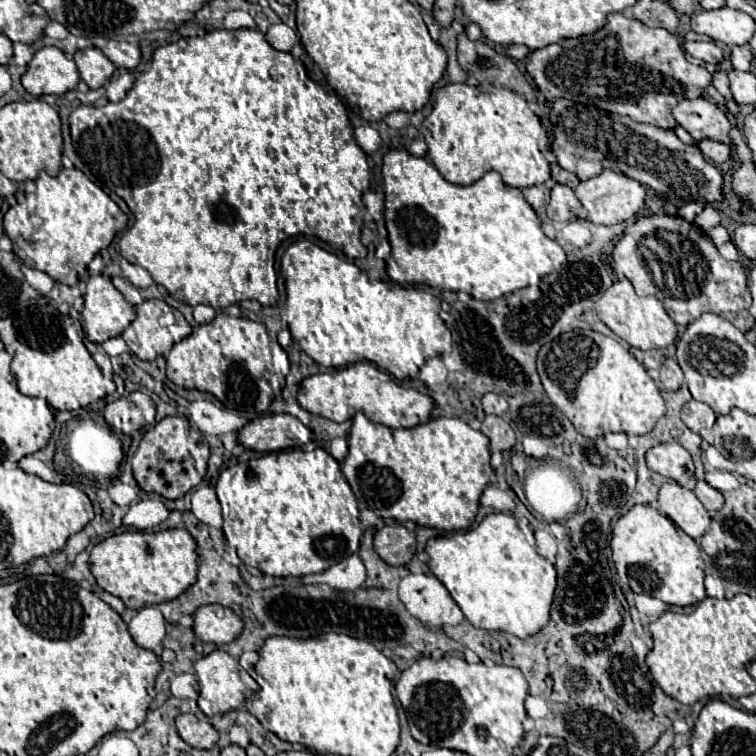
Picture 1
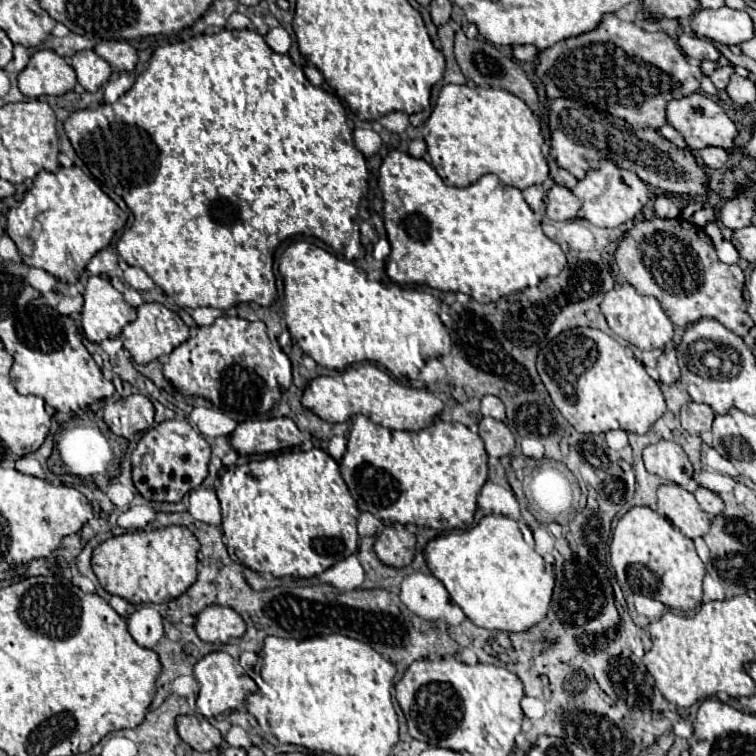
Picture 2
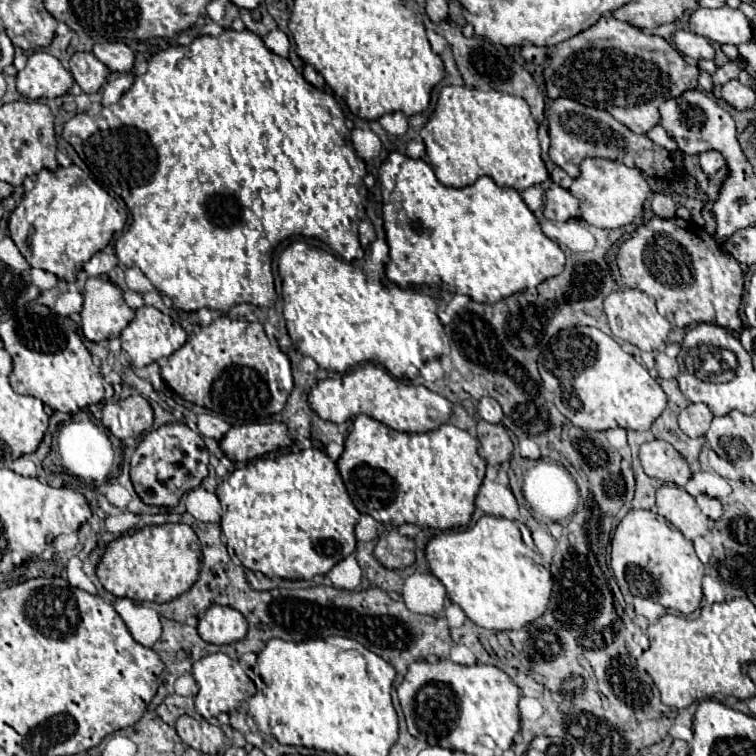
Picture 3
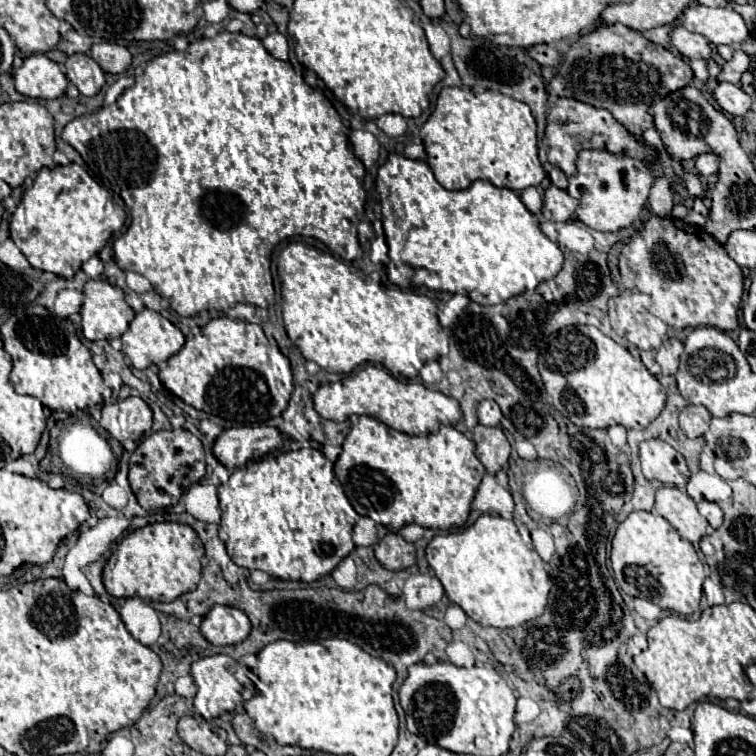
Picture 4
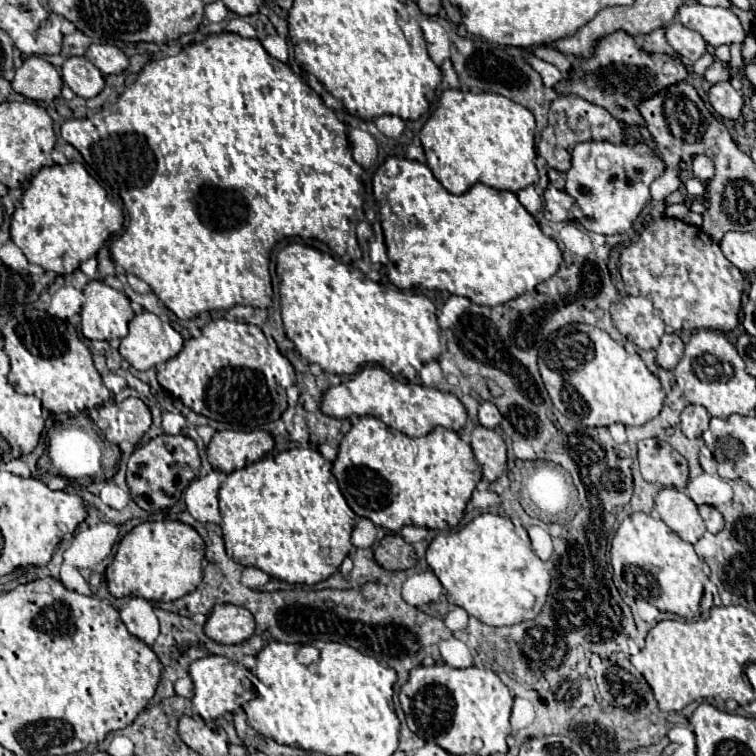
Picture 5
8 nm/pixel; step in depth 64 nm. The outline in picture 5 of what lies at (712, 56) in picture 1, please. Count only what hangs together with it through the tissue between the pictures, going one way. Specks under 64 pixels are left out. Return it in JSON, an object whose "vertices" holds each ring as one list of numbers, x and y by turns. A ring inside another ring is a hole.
{"vertices":[[674,22,666,28,666,40,682,58,688,58,692,62,706,54,704,38,698,32,688,30,680,22]]}

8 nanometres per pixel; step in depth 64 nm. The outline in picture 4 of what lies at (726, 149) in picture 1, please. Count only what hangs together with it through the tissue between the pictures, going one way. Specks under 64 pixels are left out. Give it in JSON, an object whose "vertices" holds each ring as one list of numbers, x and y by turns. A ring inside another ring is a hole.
{"vertices":[[712,152,700,154,696,158,696,170,700,172,700,176,712,176,712,174,716,174,718,172,718,166,720,166,718,156,712,154]]}

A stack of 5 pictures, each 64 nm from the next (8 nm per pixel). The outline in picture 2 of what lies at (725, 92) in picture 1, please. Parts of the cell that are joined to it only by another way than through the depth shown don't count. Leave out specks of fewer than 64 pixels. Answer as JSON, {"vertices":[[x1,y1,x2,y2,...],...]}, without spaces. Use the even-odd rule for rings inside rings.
{"vertices":[[722,66,722,68,718,68,718,70,710,76,710,80,712,80,712,84,714,84,718,90,726,90,726,84,728,84,728,78,730,78,732,72,734,72,732,66]]}

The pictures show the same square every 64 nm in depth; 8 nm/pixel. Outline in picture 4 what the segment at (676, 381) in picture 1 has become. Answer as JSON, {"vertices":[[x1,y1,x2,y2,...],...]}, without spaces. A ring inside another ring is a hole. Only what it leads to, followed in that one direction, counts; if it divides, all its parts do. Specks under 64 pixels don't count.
{"vertices":[[668,338,668,340,664,340,664,344,658,348,656,362,660,364,664,376,676,374,680,354,682,354,682,342,680,342,678,338]]}

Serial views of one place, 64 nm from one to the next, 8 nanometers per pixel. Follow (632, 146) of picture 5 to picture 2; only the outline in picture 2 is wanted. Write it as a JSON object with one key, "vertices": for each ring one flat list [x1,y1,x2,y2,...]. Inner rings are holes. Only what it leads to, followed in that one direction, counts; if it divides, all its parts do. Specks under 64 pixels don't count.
{"vertices":[[598,160,598,164,590,164,590,166,596,170,590,170,586,178,580,180,572,190,574,196,578,196,584,204,584,212,586,212,584,218,594,226,602,226,602,228,616,228,632,220,648,200,648,186,638,176,634,176,634,172,626,172,616,164,610,164,610,160]]}

